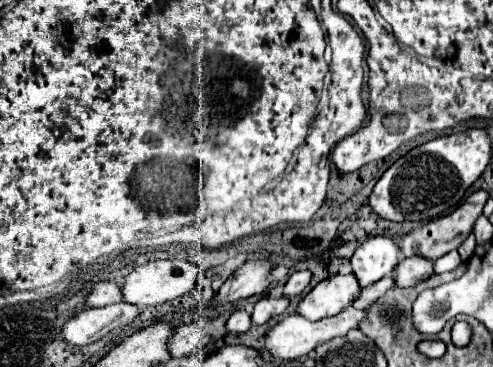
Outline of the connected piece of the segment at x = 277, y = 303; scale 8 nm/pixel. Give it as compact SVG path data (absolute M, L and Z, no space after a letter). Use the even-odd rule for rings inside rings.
M262 298L254 304L252 324L254 326L264 326L266 322L270 322L270 320L278 318L280 314L284 314L286 308L288 308L286 298Z

